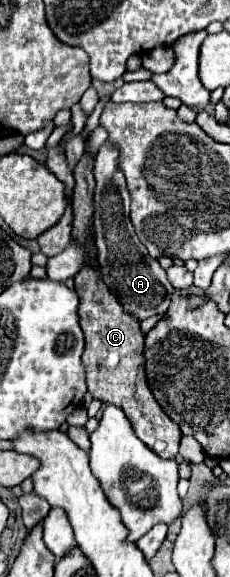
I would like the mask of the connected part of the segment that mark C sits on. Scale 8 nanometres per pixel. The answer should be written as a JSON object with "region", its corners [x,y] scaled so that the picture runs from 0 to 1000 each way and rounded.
{"region":[[[365,458],[365,464],[330,475],[330,510],[348,516],[348,565],[374,586],[374,607],[357,614],[357,631],[374,641],[374,666],[383,679],[426,690],[435,697],[470,697],[496,704],[522,704],[557,728],[574,731],[574,742],[591,756],[661,776],[696,794],[757,794],[774,787],[774,769],[791,759],[791,749],[774,735],[757,735],[687,704],[670,693],[626,648],[626,579],[609,575],[609,565],[574,548],[548,548],[530,541],[530,530],[496,513],[478,513],[461,492],[435,482],[435,464],[391,464]]]}

